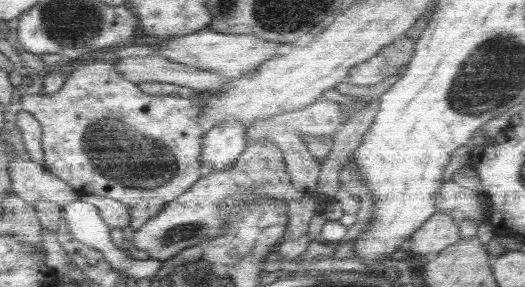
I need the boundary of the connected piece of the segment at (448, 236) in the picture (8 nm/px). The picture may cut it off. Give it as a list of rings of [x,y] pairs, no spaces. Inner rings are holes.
[[[437,211],[410,236],[407,249],[422,256],[440,253],[461,238],[462,231],[451,216]]]

